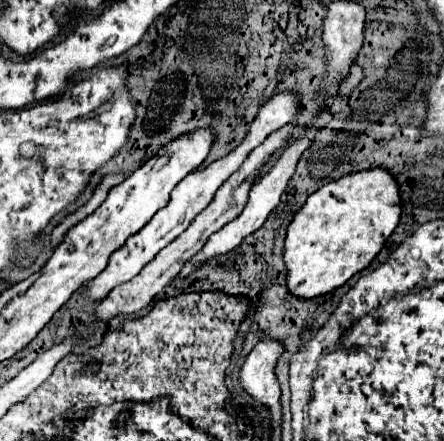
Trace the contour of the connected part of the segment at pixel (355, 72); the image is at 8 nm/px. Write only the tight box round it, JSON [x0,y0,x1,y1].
[340,65,362,97]

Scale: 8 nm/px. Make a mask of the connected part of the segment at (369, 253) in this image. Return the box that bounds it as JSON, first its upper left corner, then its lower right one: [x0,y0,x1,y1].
[282,167,402,299]

